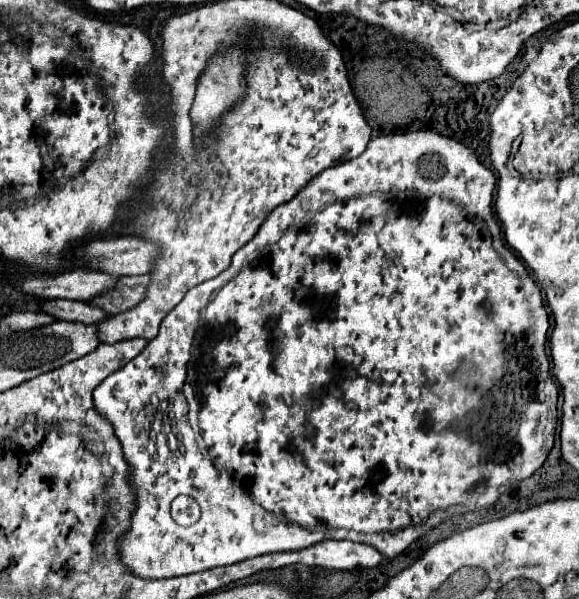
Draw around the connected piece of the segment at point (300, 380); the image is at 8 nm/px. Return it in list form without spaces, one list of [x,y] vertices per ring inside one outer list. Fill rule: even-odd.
[[[411,131],[371,139],[363,155],[319,173],[291,203],[279,205],[261,225],[261,231],[233,255],[235,267],[231,267],[231,271],[193,287],[161,321],[159,335],[151,339],[135,359],[97,385],[93,391],[95,409],[111,421],[115,435],[123,445],[125,459],[131,465],[131,485],[137,489],[137,509],[131,519],[131,529],[119,543],[121,561],[137,577],[163,579],[189,575],[265,553],[305,549],[323,539],[347,539],[351,535],[357,535],[357,539],[351,541],[373,545],[385,557],[395,557],[427,531],[423,521],[433,511],[457,505],[458,512],[464,514],[490,507],[515,483],[531,477],[545,463],[554,446],[559,397],[559,387],[549,375],[549,361],[545,355],[550,331],[549,313],[543,304],[542,292],[529,277],[529,271],[505,247],[500,224],[493,212],[495,183],[495,175],[479,163],[471,149],[435,131]],[[205,307],[209,307],[209,321],[217,321],[219,325],[219,343],[215,343],[215,351],[211,351],[207,383],[199,389],[197,384],[187,381],[187,375],[193,357],[191,349]],[[151,395],[159,395],[161,401],[167,399],[171,403],[177,395],[183,395],[187,403],[187,413],[175,415],[181,447],[171,451],[165,463],[161,463],[157,455],[149,455],[147,443],[139,433],[139,413],[147,407]],[[515,431],[519,431],[519,451],[515,451]],[[379,523],[391,523],[391,527],[403,523],[407,529],[399,527],[395,533],[377,533],[375,527],[379,527]]]

